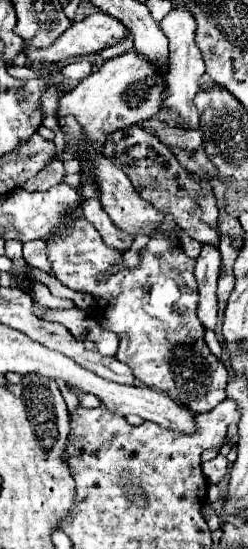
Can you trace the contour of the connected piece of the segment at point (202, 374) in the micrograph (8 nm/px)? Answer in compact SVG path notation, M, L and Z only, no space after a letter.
M79 217L69 235L47 241L47 255L63 285L95 297L97 323L119 335L115 357L129 365L141 383L165 391L193 413L207 413L225 401L229 373L203 341L203 323L197 317L195 259L187 257L183 249L171 249L171 241L157 235L141 249L141 261L135 269L109 275L109 267L121 263L123 253L109 249L93 225Z

